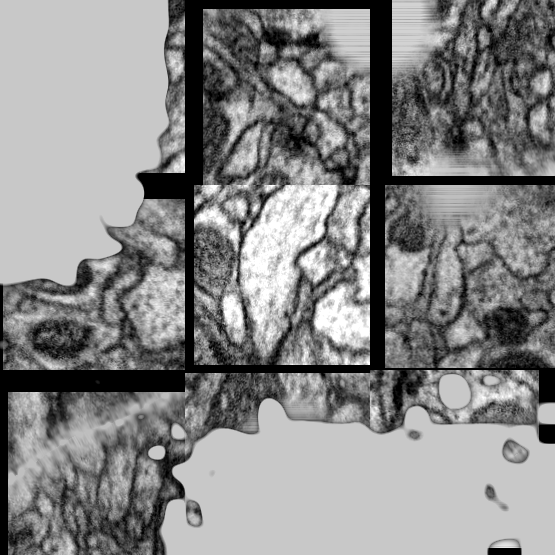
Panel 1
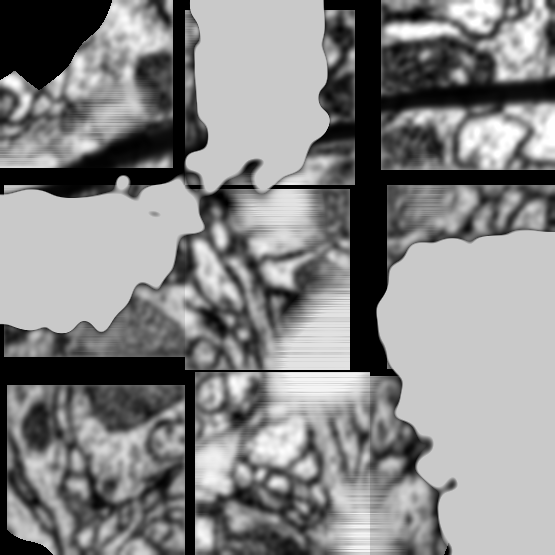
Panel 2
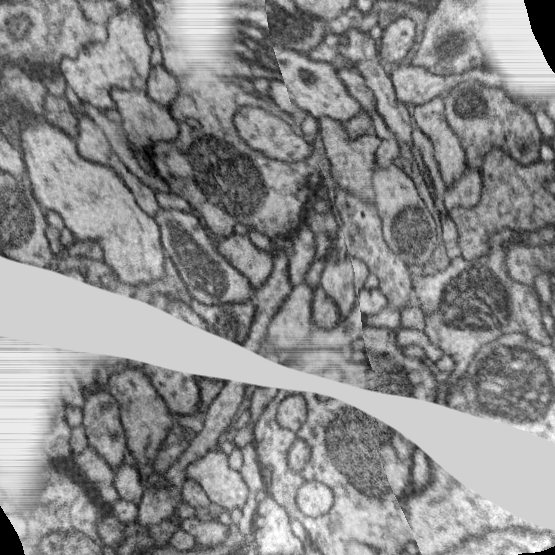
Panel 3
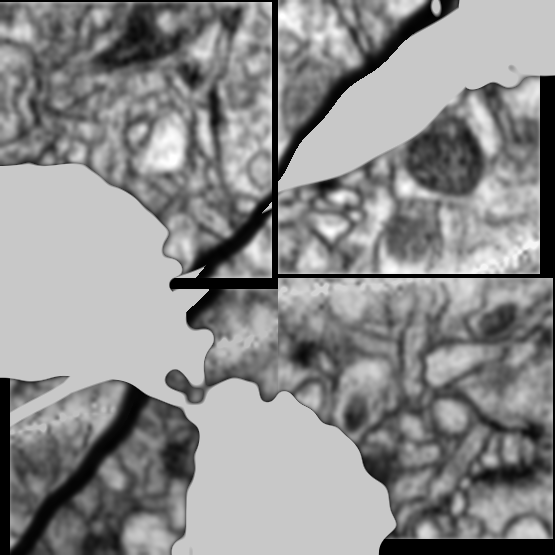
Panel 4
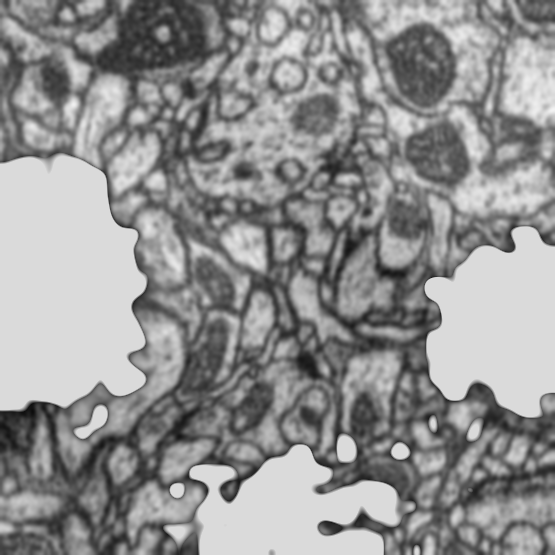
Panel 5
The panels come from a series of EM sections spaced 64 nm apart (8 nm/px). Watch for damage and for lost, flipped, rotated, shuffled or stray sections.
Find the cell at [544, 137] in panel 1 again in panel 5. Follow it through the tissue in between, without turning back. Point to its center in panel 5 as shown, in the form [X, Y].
[114, 141]

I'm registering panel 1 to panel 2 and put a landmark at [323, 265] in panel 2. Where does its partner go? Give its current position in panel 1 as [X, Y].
[212, 154]

